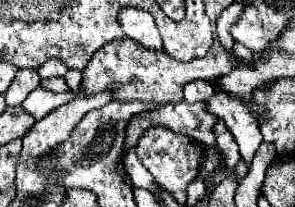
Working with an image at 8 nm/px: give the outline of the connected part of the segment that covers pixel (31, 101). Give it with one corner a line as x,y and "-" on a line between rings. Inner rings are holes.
36,88
28,94
28,98
24,100
24,106
30,106
30,112
36,120
44,118
48,112
52,112
54,108
62,106
62,104
68,104
70,100
82,96
82,88
78,90
70,90
70,92
64,92
64,94
56,94
56,92
50,92
46,88

